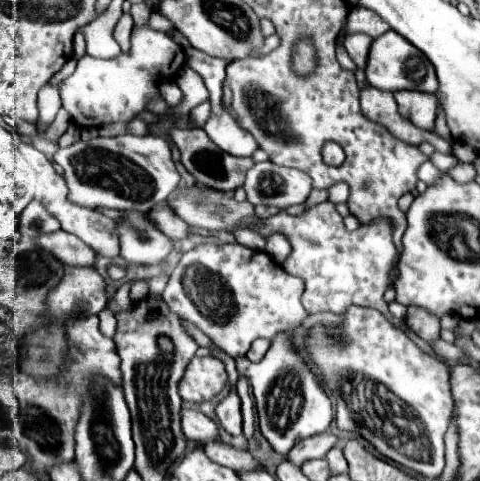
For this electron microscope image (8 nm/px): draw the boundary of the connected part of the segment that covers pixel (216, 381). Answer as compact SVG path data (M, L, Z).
M195 356L185 368L185 374L179 382L179 394L183 402L201 404L221 394L225 384L227 384L227 372L225 364L219 358Z

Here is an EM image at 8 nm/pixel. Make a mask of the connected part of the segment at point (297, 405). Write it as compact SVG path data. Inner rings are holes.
M287 332L277 334L277 338L273 338L271 348L263 356L263 360L251 362L247 356L241 356L235 358L235 364L237 370L245 374L251 382L253 396L257 402L261 434L267 438L275 452L287 454L297 440L327 432L333 420L331 400L323 392L311 370L305 366L303 358L297 354Z

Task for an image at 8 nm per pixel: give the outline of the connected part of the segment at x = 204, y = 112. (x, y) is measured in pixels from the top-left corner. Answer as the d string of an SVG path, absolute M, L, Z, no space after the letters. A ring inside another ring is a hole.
M205 100L191 110L189 118L191 120L209 120L209 114L211 114L211 106L209 106L209 100Z

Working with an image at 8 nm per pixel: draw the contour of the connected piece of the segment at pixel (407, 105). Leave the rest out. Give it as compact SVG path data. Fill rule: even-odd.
M395 92L395 102L399 106L399 114L413 122L421 130L431 130L437 114L437 98L435 94L425 92Z

